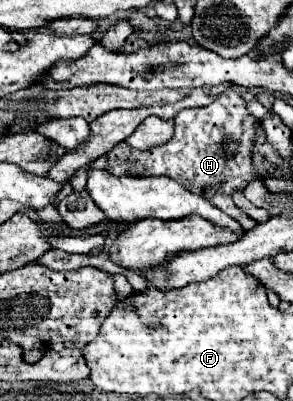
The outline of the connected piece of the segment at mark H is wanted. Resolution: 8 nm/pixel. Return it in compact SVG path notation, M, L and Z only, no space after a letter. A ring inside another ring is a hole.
M225 90L209 106L181 110L175 118L175 136L167 144L155 146L149 150L135 150L135 148L129 148L125 142L117 144L107 154L107 158L109 158L107 170L113 172L115 176L169 176L195 194L205 194L205 188L207 188L207 198L213 198L217 192L231 196L235 190L243 192L245 184L257 178L255 168L251 166L251 146L253 146L253 134L259 128L261 128L261 124L257 118L253 118L247 112L245 100L237 92Z

